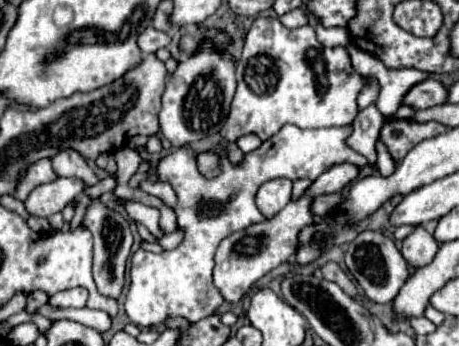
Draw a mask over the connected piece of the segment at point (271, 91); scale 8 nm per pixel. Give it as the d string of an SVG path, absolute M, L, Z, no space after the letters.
M259 16L245 36L245 54L237 62L237 92L221 136L227 142L235 142L253 132L267 140L285 124L299 128L349 126L359 112L359 90L367 86L363 78L355 74L347 48L325 48L319 44L313 26L291 30L279 18Z

